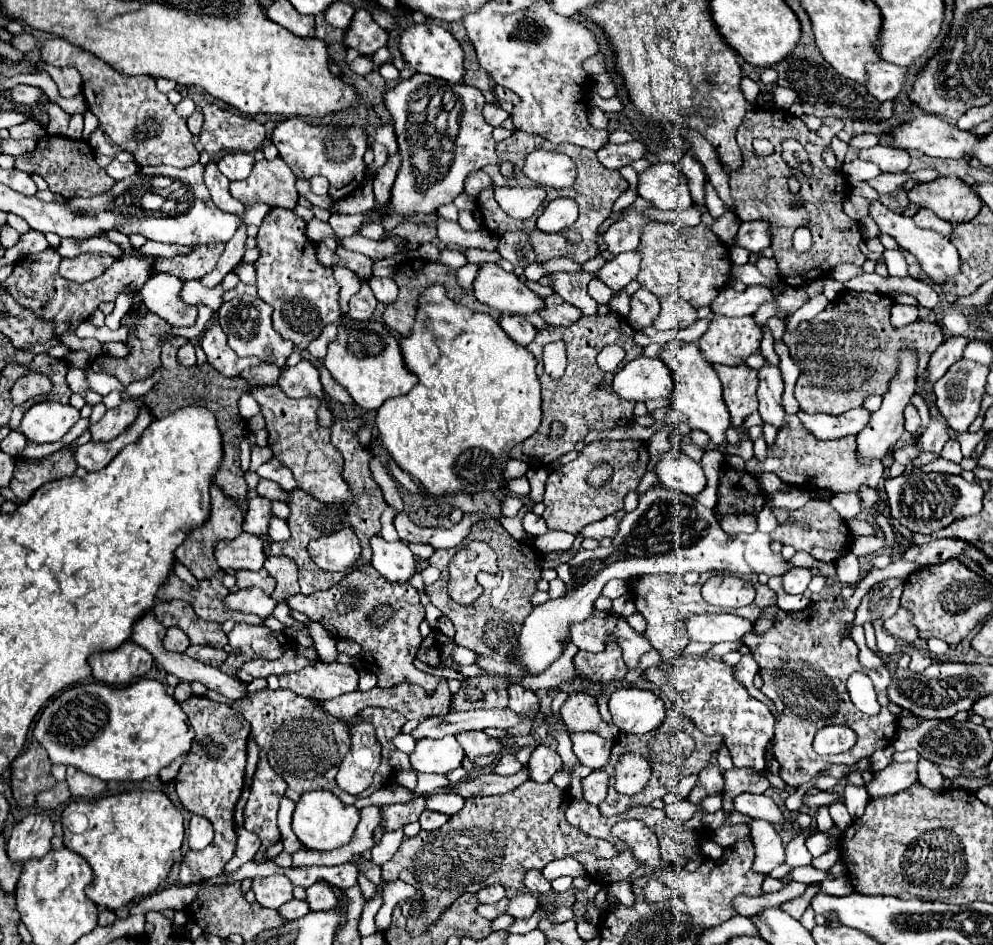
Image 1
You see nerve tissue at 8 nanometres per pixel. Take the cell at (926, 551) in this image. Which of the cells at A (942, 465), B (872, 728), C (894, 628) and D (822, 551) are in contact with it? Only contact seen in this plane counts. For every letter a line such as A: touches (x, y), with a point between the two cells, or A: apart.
A: apart
B: touches (909, 561)
C: apart
D: apart

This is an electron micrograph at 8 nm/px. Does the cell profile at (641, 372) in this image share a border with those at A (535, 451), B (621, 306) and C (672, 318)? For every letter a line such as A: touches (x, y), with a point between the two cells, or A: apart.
A: touches (614, 377)
B: apart
C: apart

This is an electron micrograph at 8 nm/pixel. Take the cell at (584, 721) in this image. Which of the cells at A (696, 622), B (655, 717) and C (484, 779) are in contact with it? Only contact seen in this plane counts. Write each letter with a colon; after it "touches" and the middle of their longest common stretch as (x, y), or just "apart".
A: apart
B: touches (617, 727)
C: apart

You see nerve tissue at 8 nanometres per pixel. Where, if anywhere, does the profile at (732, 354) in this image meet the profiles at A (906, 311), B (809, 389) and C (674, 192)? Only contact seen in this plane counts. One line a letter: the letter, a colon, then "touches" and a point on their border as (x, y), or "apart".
A: apart
B: apart
C: apart

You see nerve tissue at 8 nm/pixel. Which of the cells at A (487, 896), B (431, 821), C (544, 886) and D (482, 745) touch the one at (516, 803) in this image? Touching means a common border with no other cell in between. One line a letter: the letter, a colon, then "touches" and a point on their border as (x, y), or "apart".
A: touches (494, 884)
B: touches (437, 828)
C: touches (526, 873)
D: apart

